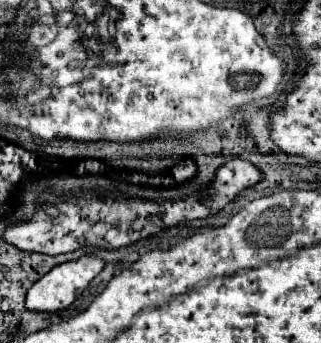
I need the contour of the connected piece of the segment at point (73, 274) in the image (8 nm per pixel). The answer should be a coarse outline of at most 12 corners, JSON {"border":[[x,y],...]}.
{"border":[[84,255],[46,273],[26,297],[32,311],[74,303],[104,269]]}

